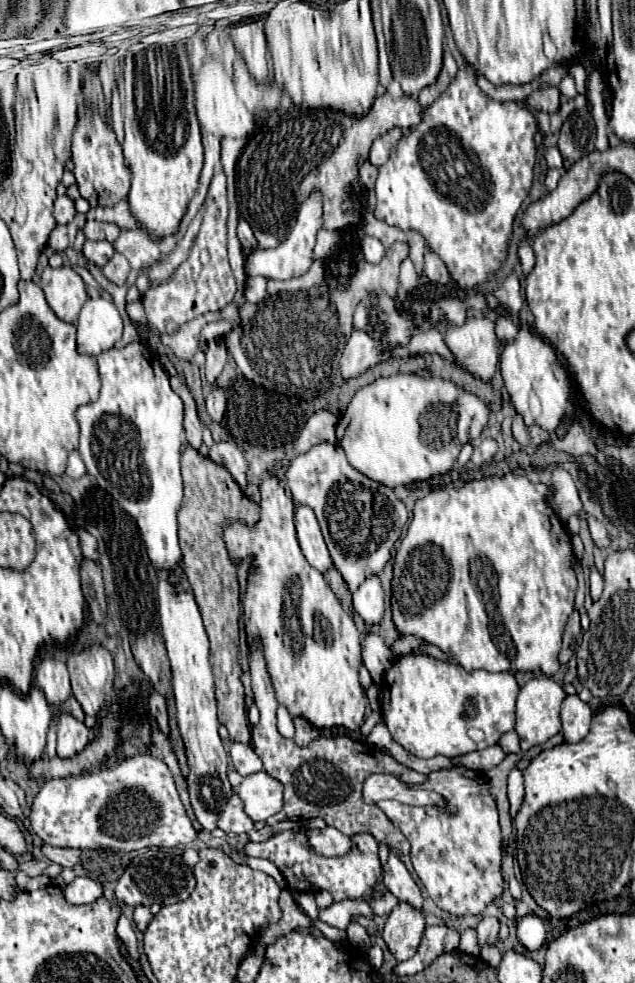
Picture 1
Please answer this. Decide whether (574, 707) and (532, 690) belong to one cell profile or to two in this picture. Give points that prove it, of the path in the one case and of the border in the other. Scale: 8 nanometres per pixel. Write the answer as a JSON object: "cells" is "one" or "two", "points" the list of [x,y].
{"cells":"two","points":[[562,732],[562,723],[560,720],[560,706],[563,702],[563,699],[565,699],[566,695]]}

